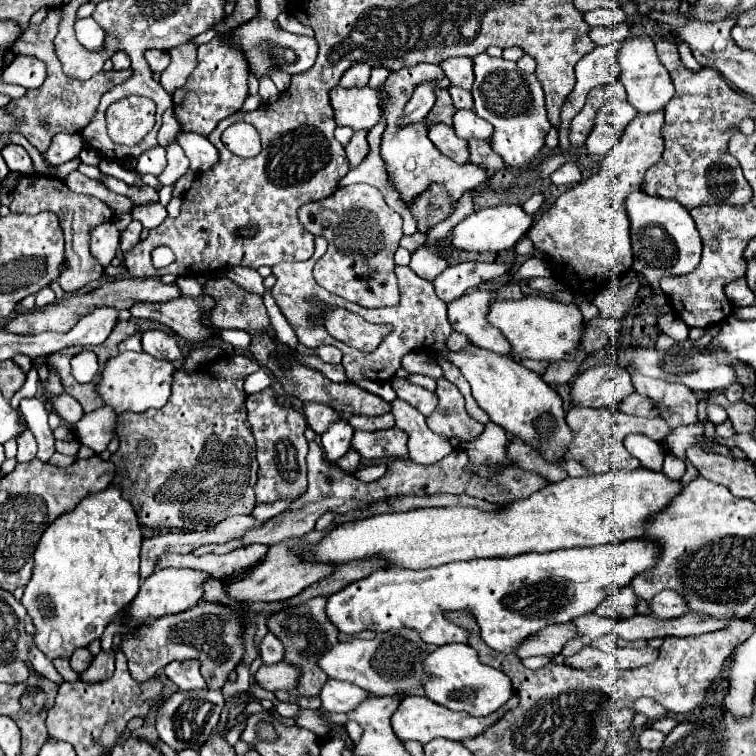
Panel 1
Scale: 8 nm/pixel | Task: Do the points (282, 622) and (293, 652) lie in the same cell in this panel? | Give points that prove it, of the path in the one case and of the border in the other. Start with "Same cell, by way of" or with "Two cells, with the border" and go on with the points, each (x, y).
Same cell, by way of (289, 637)

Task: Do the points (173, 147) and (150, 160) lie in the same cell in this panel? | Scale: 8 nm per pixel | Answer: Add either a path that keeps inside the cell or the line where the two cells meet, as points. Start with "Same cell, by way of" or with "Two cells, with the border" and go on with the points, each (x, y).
Two cells, with the border (158, 177), (164, 171), (164, 168), (166, 168), (167, 166), (167, 152), (165, 147)

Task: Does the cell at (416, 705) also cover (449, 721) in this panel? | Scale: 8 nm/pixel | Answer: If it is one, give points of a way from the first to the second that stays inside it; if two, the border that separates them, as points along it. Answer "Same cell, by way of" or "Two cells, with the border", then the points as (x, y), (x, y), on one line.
Same cell, by way of (433, 717)

